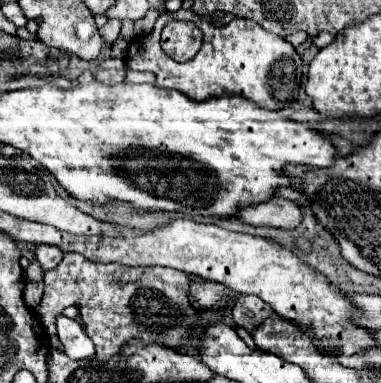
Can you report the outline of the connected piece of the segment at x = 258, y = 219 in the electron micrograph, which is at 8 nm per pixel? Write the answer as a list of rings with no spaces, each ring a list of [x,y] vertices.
[[[270,198],[260,204],[246,206],[236,212],[236,218],[250,226],[276,226],[276,228],[294,228],[300,222],[300,208],[284,198]]]

